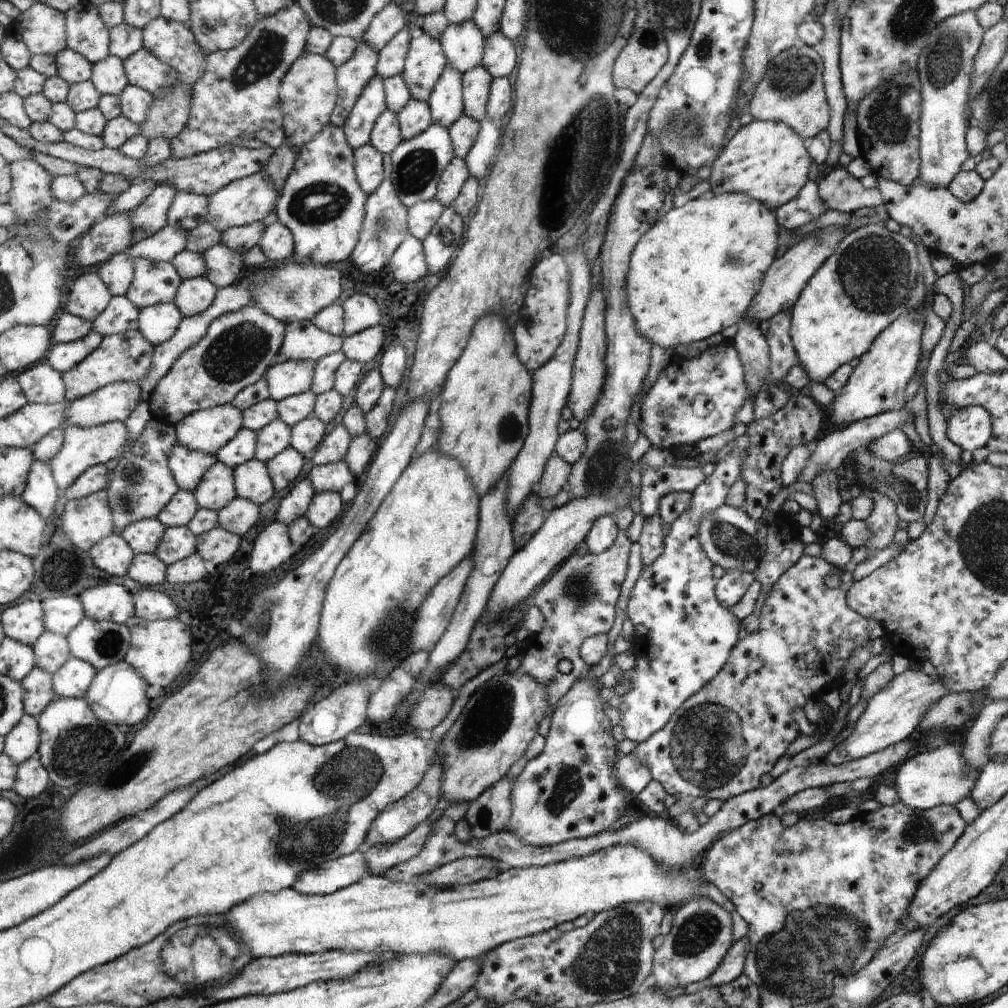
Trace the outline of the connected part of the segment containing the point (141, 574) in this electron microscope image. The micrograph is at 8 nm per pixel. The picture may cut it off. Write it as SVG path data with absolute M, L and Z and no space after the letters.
M140 553L129 572L130 578L148 586L166 584L169 566L158 553Z

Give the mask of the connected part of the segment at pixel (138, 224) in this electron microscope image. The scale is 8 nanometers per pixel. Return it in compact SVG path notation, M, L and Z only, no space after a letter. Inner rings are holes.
M159 184L154 194L133 212L133 227L136 230L134 245L154 236L169 225L169 212L178 194L178 189L172 185Z

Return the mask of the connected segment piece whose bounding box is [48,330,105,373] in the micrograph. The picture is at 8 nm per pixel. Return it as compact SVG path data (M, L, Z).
M94 330L90 335L71 343L56 342L48 362L60 372L71 371L84 362L95 350L102 346L105 336Z

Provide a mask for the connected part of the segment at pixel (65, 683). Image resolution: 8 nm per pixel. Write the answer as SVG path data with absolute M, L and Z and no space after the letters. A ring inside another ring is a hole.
M72 657L55 675L55 689L60 698L86 699L99 670L91 663Z

